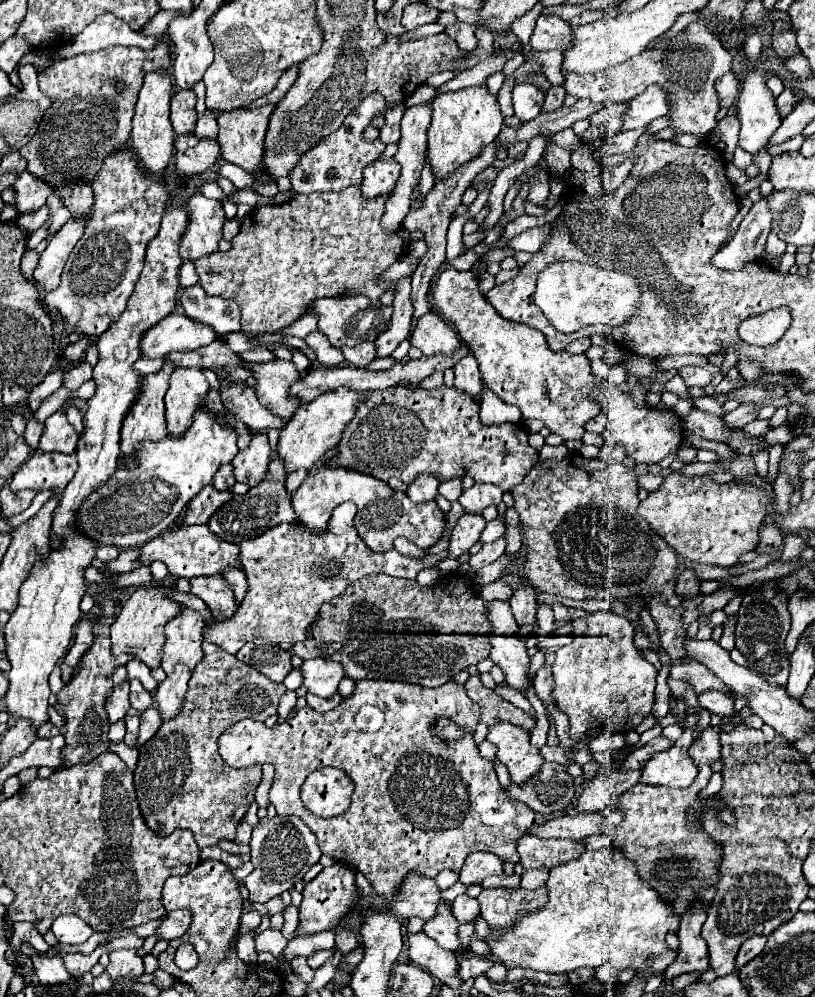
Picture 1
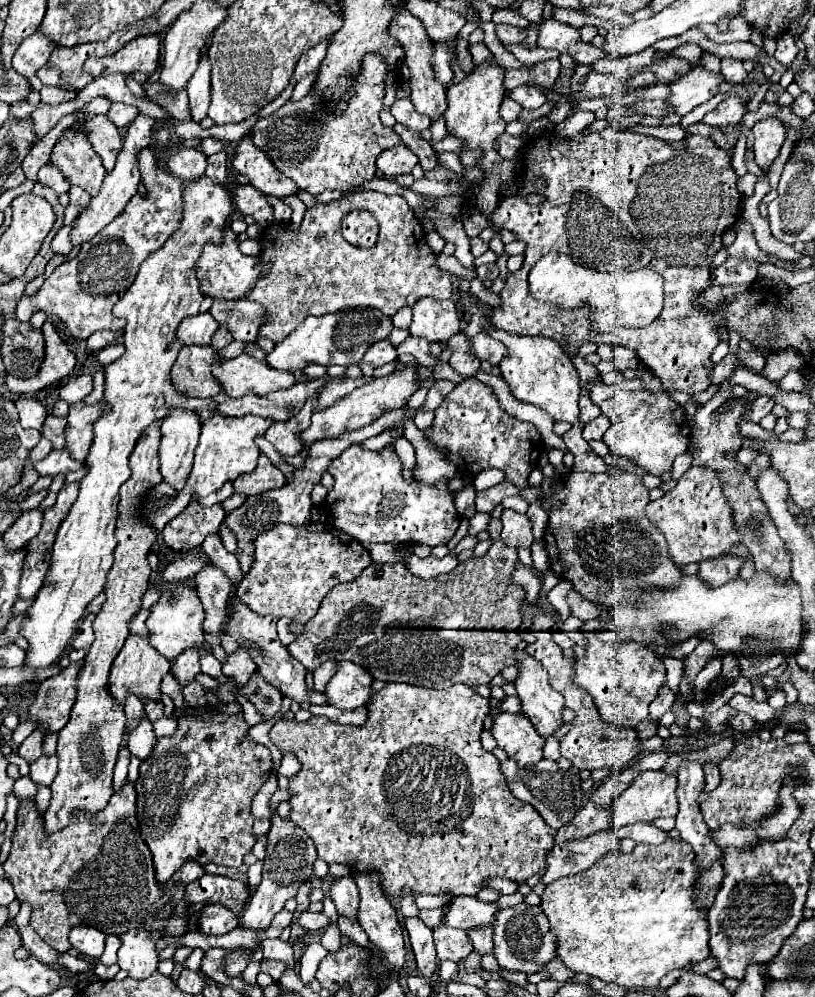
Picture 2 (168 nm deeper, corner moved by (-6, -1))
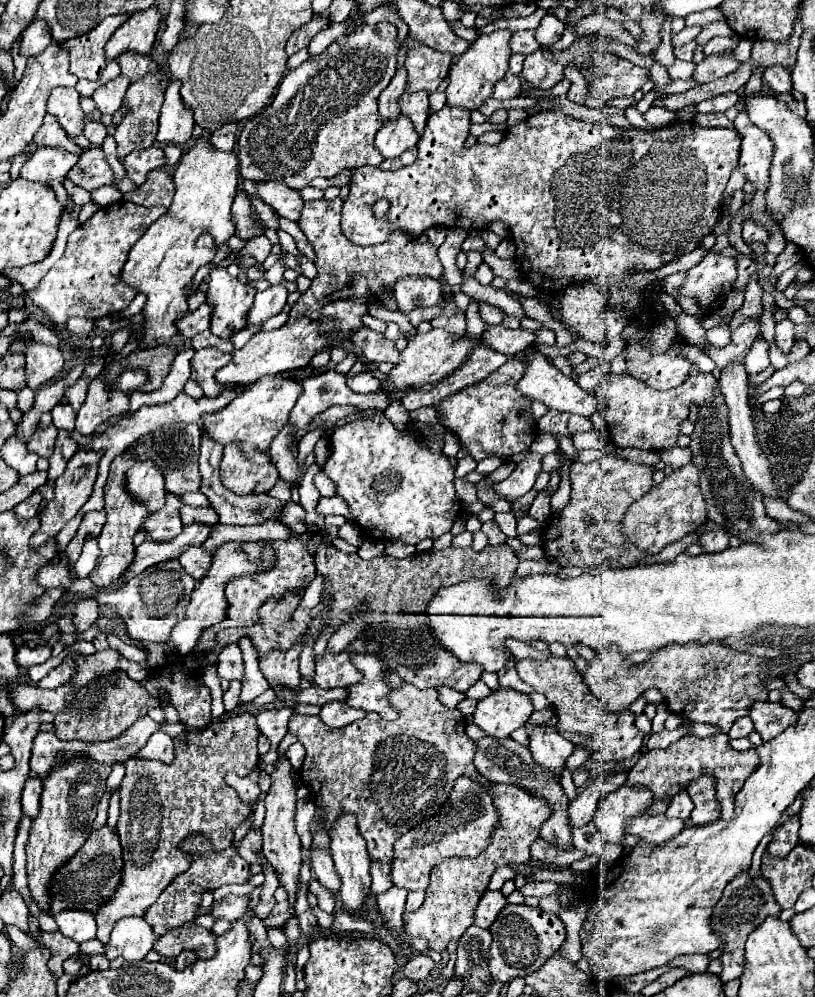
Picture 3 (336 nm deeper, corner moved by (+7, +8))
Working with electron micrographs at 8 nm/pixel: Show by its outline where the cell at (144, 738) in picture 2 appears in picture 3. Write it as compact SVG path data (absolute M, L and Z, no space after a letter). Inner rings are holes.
M154 732L148 738L146 746L136 752L136 758L156 758L166 764L172 762L172 756L174 756L174 744L172 744L172 738L164 732Z

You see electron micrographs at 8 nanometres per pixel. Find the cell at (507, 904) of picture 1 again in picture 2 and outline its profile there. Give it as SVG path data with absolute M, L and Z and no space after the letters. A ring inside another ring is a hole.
M521 903L511 909L501 909L493 925L493 941L493 955L499 967L505 971L521 971L525 975L531 975L543 971L545 965L557 957L557 937L549 933L549 923L541 907L529 907Z

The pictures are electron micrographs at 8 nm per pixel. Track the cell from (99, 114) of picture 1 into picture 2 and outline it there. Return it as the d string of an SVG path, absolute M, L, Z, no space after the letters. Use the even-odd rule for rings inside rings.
M141 35L133 41L129 41L123 49L119 49L115 55L109 57L91 57L85 63L85 71L101 77L107 71L109 73L155 73L157 61L159 61L159 49L161 41L159 35Z

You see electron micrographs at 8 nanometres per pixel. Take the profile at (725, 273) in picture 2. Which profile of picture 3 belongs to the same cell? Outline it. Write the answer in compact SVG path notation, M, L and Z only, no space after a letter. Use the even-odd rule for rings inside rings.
M710 252L700 264L688 270L686 282L680 286L678 294L692 298L706 314L712 314L732 292L734 280L736 260L718 252Z

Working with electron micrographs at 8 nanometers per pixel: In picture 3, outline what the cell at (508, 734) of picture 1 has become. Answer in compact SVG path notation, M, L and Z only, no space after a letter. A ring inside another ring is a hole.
M498 688L490 696L478 700L472 718L474 724L480 726L488 736L502 740L508 738L516 728L522 728L532 712L534 708L526 694L510 688Z

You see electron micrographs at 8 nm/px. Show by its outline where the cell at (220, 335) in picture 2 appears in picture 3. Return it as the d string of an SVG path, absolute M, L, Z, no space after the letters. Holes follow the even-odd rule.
M214 268L206 286L206 304L214 308L210 332L220 338L230 338L236 330L246 326L242 316L252 306L256 288L246 288L246 284L230 276L226 268Z

